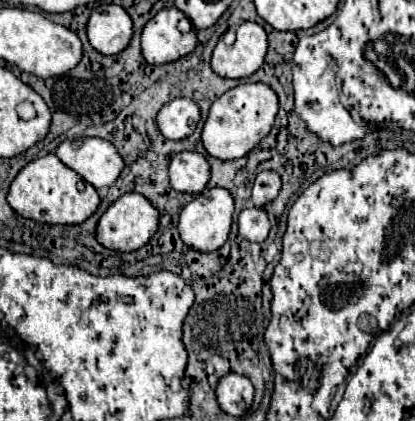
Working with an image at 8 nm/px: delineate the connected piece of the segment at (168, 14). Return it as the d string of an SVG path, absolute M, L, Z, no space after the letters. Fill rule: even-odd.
M165 8L157 12L141 32L141 54L147 64L159 66L175 62L197 46L195 30L179 32L177 22L183 14L177 8Z

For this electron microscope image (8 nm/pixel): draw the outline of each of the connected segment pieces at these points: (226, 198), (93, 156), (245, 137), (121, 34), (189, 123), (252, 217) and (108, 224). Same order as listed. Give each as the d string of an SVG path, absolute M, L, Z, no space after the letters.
M207 188L201 194L197 194L181 212L177 230L181 240L199 252L215 252L219 250L229 236L231 230L231 216L233 216L233 198L225 188Z
M103 138L65 140L55 154L65 166L75 170L95 188L111 186L125 166L115 146Z
M239 84L227 90L221 98L211 104L209 116L203 126L203 146L209 156L219 160L235 160L247 156L259 142L269 134L277 116L277 96L275 92L263 84Z
M101 4L93 8L87 22L89 44L105 56L119 54L131 40L133 24L129 14L115 4Z
M175 98L159 110L157 126L165 138L183 140L193 134L199 118L199 106L193 100Z
M245 208L239 214L237 224L239 224L239 236L247 238L249 242L265 242L271 228L269 218L261 208Z
M125 194L117 202L113 202L105 210L105 214L99 218L97 228L95 228L95 238L101 246L105 246L109 250L133 252L133 250L143 248L149 242L149 238L157 232L157 220L159 220L159 214L145 196Z

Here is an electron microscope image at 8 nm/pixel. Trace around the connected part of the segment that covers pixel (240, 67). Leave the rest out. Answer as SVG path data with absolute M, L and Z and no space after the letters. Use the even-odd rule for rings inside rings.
M241 22L233 46L217 42L213 50L213 72L221 78L247 78L257 72L267 54L267 34L257 22Z

